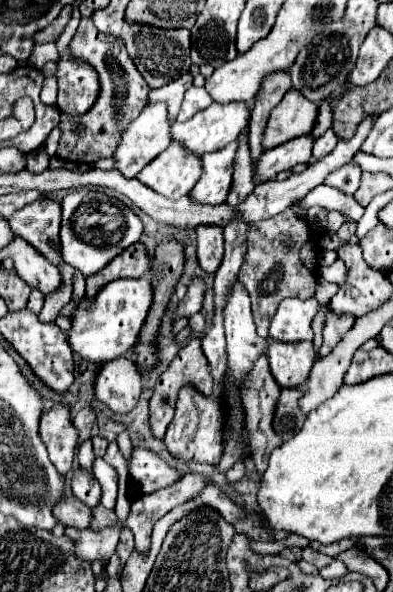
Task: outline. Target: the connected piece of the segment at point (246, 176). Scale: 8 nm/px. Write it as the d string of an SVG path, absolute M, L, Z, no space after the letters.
M247 136L239 138L241 148L235 156L235 174L233 174L233 186L227 198L227 204L231 208L237 208L243 204L243 200L253 192L255 182L253 182L253 166L251 166L251 154L247 150Z

